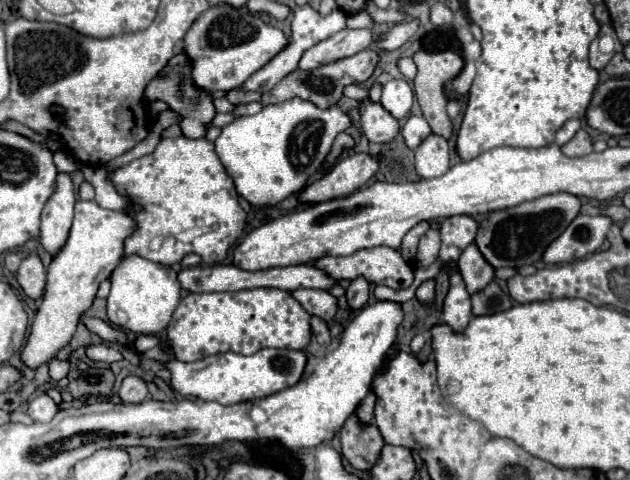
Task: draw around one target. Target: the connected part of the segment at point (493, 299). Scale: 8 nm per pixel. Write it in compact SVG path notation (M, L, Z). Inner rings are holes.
M492 281L486 289L472 295L472 315L492 315L496 311L508 311L512 307L510 295L504 293L496 281Z

